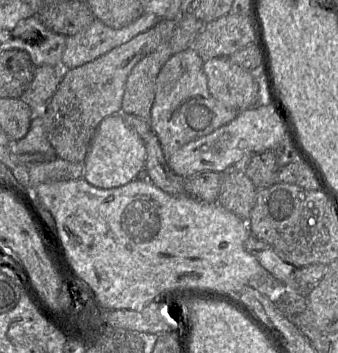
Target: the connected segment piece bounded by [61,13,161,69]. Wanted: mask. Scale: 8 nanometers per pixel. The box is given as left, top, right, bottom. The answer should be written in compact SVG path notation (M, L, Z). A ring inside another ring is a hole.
M144 13L129 25L114 29L95 19L83 31L66 37L61 65L71 69L91 62L149 30L160 20L152 13Z

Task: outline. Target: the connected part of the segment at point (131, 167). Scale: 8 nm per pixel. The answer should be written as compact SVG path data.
M123 113L104 118L98 125L84 160L83 178L99 189L124 186L145 169L145 141L124 121Z

